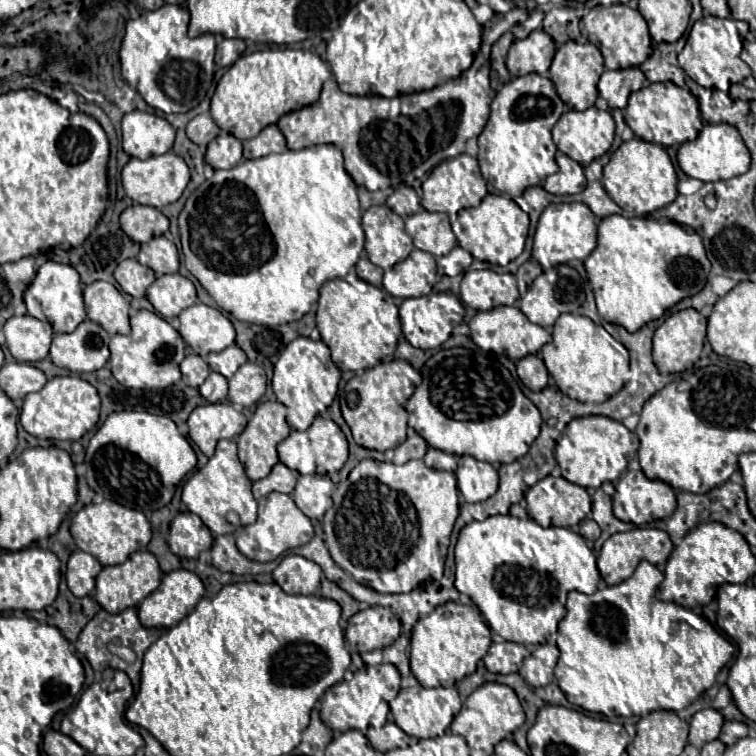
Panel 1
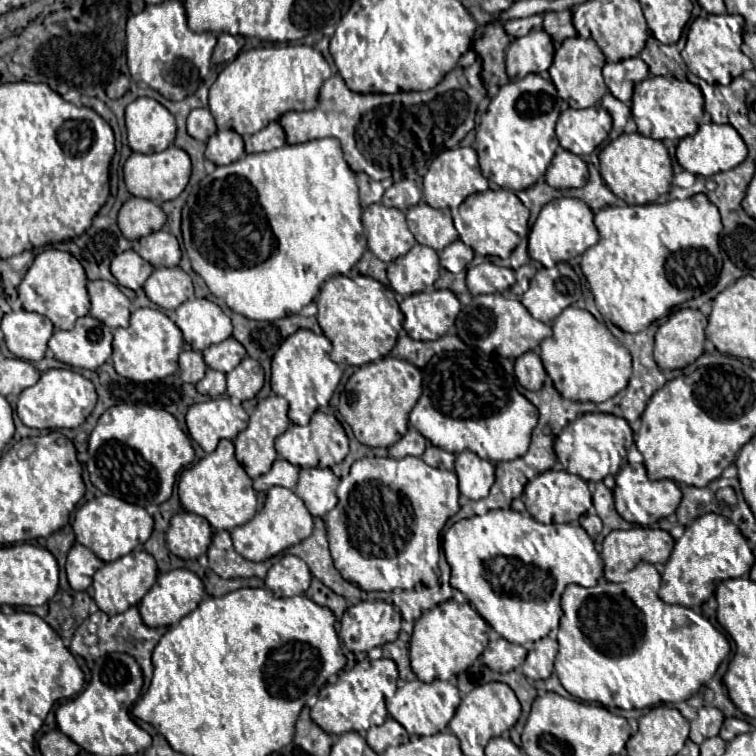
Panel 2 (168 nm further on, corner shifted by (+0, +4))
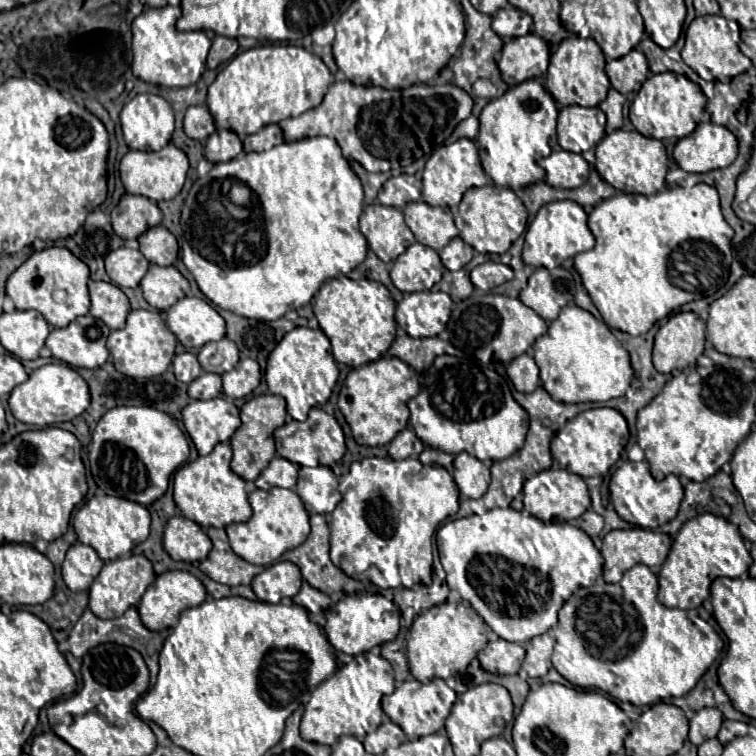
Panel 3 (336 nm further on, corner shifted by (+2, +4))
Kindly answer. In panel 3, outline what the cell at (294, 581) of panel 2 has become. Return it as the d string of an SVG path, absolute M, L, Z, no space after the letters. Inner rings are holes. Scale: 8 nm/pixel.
M283 560L257 574L251 586L259 600L275 604L275 596L279 596L279 600L293 598L299 592L301 584L303 584L303 576L299 572L299 566Z

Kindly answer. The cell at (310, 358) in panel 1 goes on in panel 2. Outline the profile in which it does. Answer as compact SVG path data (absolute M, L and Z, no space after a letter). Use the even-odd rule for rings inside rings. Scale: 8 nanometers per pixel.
M297 330L277 350L271 362L271 388L289 402L288 417L295 424L309 424L311 414L329 404L341 380L341 368L329 358L331 342L323 334Z

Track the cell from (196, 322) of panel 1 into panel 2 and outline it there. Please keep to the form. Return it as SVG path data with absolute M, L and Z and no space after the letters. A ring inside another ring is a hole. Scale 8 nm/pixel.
M187 300L175 310L175 314L175 324L193 350L205 350L207 346L219 344L231 336L231 320L211 300Z

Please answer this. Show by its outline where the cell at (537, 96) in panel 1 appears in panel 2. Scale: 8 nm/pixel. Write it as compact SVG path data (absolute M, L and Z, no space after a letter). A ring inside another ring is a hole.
M527 74L523 80L509 82L499 88L499 94L489 102L487 112L477 126L477 154L483 176L501 188L519 192L535 184L549 168L557 138L555 122L561 114L563 100L551 80L539 74Z

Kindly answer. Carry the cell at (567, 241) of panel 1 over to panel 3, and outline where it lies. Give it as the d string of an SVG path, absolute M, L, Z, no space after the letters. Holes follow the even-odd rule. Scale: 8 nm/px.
M561 200L561 202L549 202L541 206L537 216L527 228L525 234L525 248L523 248L523 262L531 266L543 266L543 268L555 268L561 266L563 260L573 258L579 252L591 250L595 246L595 236L591 234L587 226L587 214L583 206L579 206L573 200Z

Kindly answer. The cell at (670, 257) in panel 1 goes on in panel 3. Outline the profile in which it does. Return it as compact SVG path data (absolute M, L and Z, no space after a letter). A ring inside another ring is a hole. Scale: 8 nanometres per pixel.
M695 184L693 188L667 188L655 196L611 196L593 208L589 214L589 228L597 244L593 250L575 256L575 268L605 324L631 336L647 334L655 322L687 302L713 296L729 276L733 230L721 214L719 196L713 186Z

